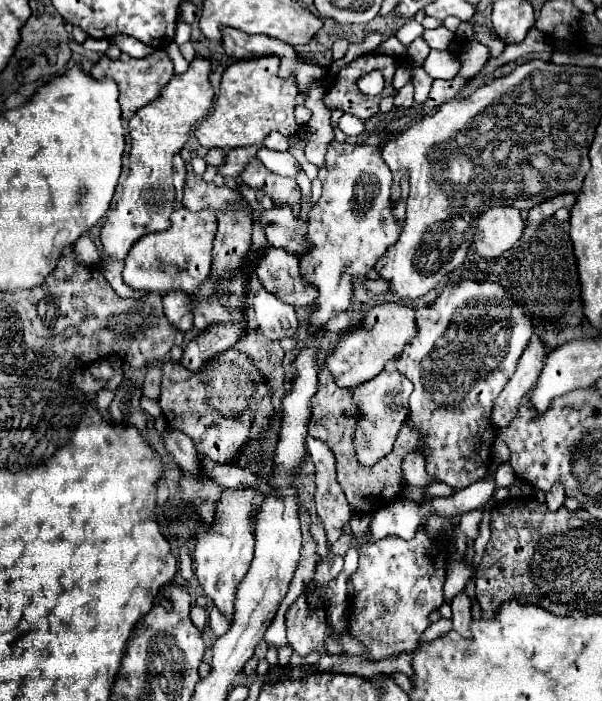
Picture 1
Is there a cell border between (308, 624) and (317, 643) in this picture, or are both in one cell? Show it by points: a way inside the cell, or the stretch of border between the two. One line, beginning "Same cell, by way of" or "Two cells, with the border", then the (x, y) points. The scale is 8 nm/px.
Same cell, by way of (314, 634)

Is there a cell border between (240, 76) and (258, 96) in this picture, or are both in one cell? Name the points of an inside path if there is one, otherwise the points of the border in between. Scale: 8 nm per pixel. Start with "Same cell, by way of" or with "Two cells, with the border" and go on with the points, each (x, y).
Same cell, by way of (255, 89)

